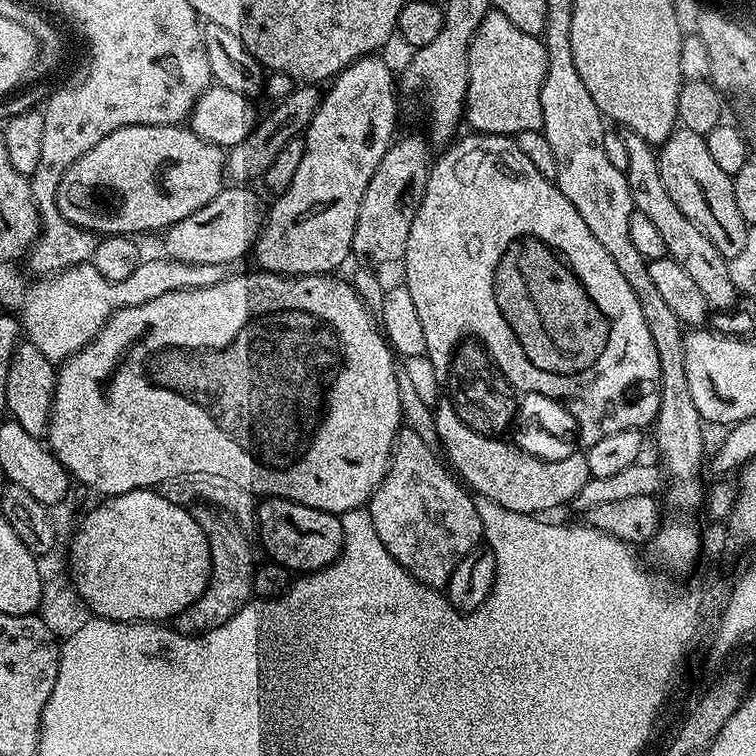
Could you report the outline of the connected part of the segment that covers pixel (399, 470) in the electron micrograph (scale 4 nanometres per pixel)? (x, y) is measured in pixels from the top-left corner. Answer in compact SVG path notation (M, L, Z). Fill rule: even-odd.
M401 427L396 433L396 446L392 452L392 462L388 465L388 473L368 501L366 511L374 522L374 530L378 530L378 538L382 538L382 546L390 550L392 557L427 588L444 590L450 582L450 574L458 570L458 562L462 562L462 558L466 558L466 554L473 552L481 543L484 523L476 509L473 493L449 471L445 461L437 456L414 429Z

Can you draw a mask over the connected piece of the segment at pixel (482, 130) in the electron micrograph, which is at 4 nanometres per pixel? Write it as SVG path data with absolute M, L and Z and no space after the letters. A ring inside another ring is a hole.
M489 10L486 18L482 18L468 51L468 97L464 103L467 127L469 124L473 133L490 136L515 137L516 133L526 130L541 131L544 123L540 95L547 65L548 55L540 36L531 36L518 30L518 26L514 26L514 22L506 18L506 14Z

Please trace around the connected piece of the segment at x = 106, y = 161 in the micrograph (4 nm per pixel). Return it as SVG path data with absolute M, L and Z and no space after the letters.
M135 124L122 126L114 134L106 134L94 150L86 150L62 178L56 201L62 218L74 226L85 228L100 236L132 236L136 232L167 230L172 224L182 222L194 210L202 210L210 198L225 187L225 149L206 138L198 138L191 127L178 124Z

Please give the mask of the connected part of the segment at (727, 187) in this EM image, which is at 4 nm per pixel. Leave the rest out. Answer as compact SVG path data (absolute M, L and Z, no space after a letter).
M677 127L671 138L659 145L658 155L662 183L666 185L666 194L674 198L674 206L700 225L700 229L710 238L710 242L714 242L714 246L718 246L723 256L731 258L741 253L749 224L742 218L738 201L734 199L732 177L714 163L705 136Z

